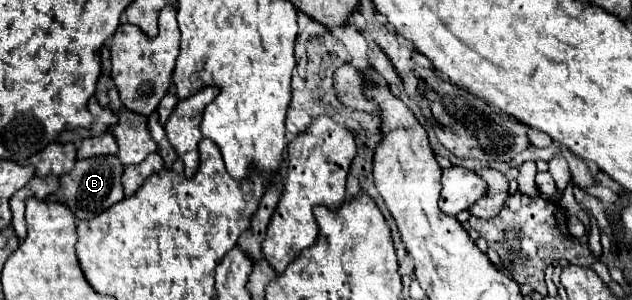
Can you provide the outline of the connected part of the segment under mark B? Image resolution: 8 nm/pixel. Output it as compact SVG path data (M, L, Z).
M99 155L99 157L89 157L83 161L77 161L71 173L65 173L59 177L61 185L59 191L49 195L49 201L59 201L67 205L79 221L93 219L101 211L109 209L111 205L119 203L123 195L123 185L121 185L121 175L125 171L125 165L117 159L117 155Z

